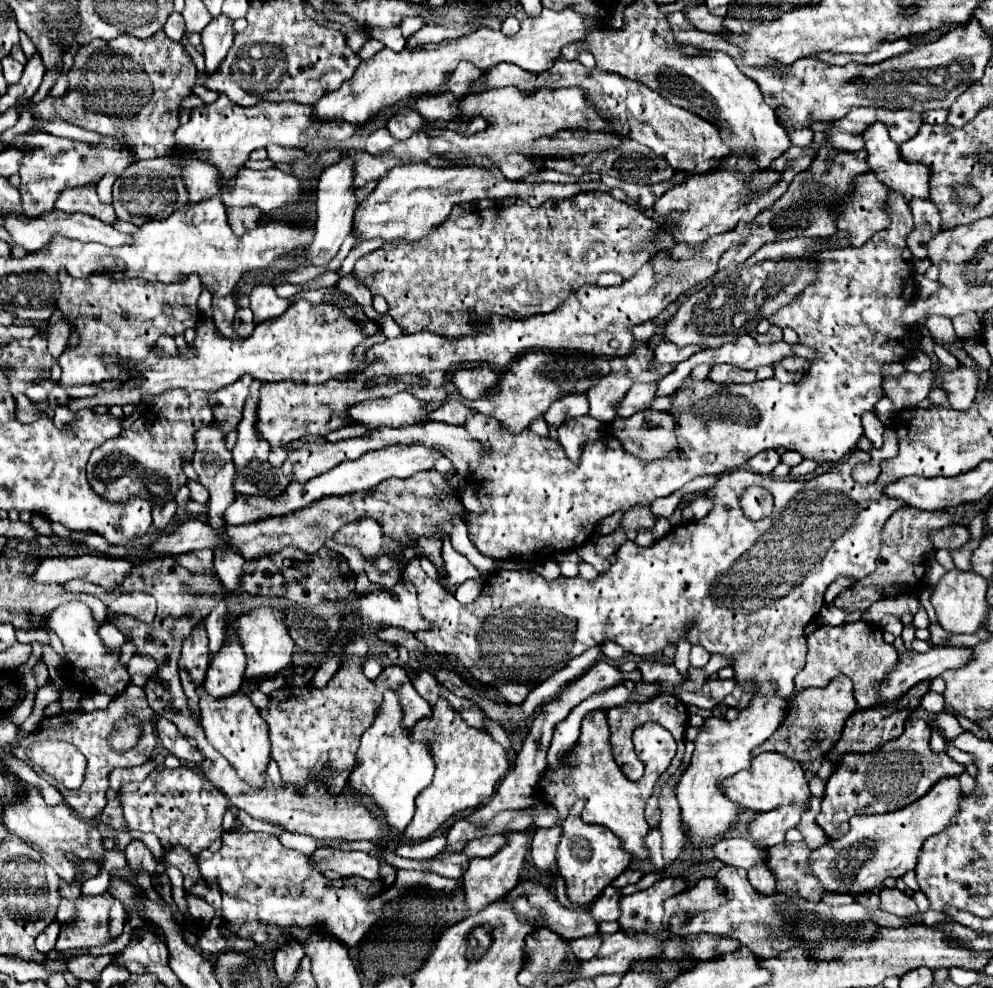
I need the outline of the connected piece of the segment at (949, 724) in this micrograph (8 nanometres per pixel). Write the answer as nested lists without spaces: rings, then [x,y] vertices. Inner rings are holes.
[[[948,714],[936,715],[933,723],[939,728],[940,731],[942,728],[942,733],[947,740],[954,739],[966,731],[960,726],[957,719]]]

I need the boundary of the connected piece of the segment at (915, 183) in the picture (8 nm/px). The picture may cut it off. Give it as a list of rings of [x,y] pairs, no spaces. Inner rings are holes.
[[[876,123],[872,127],[866,129],[864,133],[864,141],[866,141],[866,151],[868,151],[868,165],[870,171],[874,171],[874,175],[878,177],[880,183],[884,183],[888,189],[898,191],[906,197],[916,197],[916,199],[928,199],[928,189],[930,189],[930,167],[924,167],[920,163],[906,163],[900,155],[898,155],[898,143],[894,143],[888,135],[888,129],[882,123]]]

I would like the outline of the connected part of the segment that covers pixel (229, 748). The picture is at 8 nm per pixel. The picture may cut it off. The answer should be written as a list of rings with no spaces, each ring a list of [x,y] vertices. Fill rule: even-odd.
[[[198,687],[200,693],[200,719],[202,729],[206,733],[208,743],[222,753],[228,763],[236,769],[240,779],[244,779],[252,787],[264,787],[264,773],[270,763],[270,739],[268,739],[268,727],[266,721],[260,717],[260,711],[250,703],[250,699],[238,691],[232,697],[226,699],[214,699],[210,697],[204,687]]]

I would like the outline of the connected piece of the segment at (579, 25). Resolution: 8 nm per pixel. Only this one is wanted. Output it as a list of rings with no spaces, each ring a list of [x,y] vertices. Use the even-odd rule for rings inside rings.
[[[566,7],[564,11],[542,9],[538,17],[524,19],[520,33],[512,37],[504,35],[502,31],[490,31],[484,27],[460,39],[404,49],[402,53],[382,49],[372,59],[364,61],[354,77],[348,79],[338,91],[332,91],[314,103],[314,111],[322,121],[348,121],[352,125],[362,125],[374,111],[390,107],[390,103],[402,103],[402,99],[424,95],[426,91],[438,91],[448,73],[452,73],[460,61],[472,61],[482,71],[504,61],[514,63],[526,71],[548,71],[562,55],[562,49],[574,41],[582,41],[594,25],[594,17],[576,13],[572,7]]]

